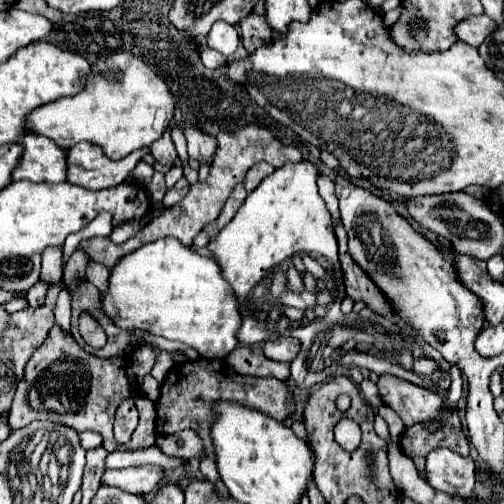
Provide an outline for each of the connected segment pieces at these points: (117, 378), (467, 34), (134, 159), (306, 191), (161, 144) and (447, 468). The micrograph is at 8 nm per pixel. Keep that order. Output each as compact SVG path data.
M54 322L52 332L48 332L48 338L44 344L32 354L32 358L26 364L24 378L18 384L12 408L8 412L8 424L10 428L18 430L28 426L32 420L50 420L64 424L76 432L98 432L102 436L102 446L108 452L122 450L122 446L116 444L112 436L112 426L116 418L116 410L122 404L122 400L132 398L140 420L132 434L132 440L128 442L126 450L138 450L138 448L150 448L156 442L156 408L154 402L146 396L142 396L138 390L132 390L132 384L126 376L128 360L126 356L112 356L112 358L98 358L94 354L88 354L82 350L76 340L72 340L72 334L64 332L58 322Z
M486 14L480 16L470 16L464 22L460 22L454 28L454 34L458 36L458 40L468 42L470 46L480 46L484 42L484 38L496 28L494 20L490 20Z
M76 144L68 150L68 182L88 190L112 188L124 182L146 154L150 154L148 148L142 148L122 160L108 160L96 144Z
M308 160L288 162L280 168L276 168L270 176L266 176L260 182L260 186L254 192L248 194L248 198L244 200L244 204L240 206L236 216L230 220L230 224L226 224L222 228L222 232L218 234L218 238L210 242L210 250L216 254L216 260L222 266L226 280L234 288L234 294L238 294L240 298L246 296L246 292L250 292L264 278L264 274L268 272L268 264L270 266L280 264L282 260L290 258L297 252L308 252L310 256L322 254L322 256L330 258L332 268L340 268L336 234L334 234L334 226L332 226L330 212L326 208L326 202L322 200L322 196L318 192L318 184L316 184L318 176L320 176L318 166Z
M170 130L164 132L164 136L160 140L156 140L152 146L152 156L156 158L158 164L166 166L166 168L172 168L174 166L174 160L178 158L176 154L176 148L172 144L172 138L170 138Z
M436 448L426 456L426 480L434 490L470 500L474 496L476 466L470 456L464 458L448 448Z

